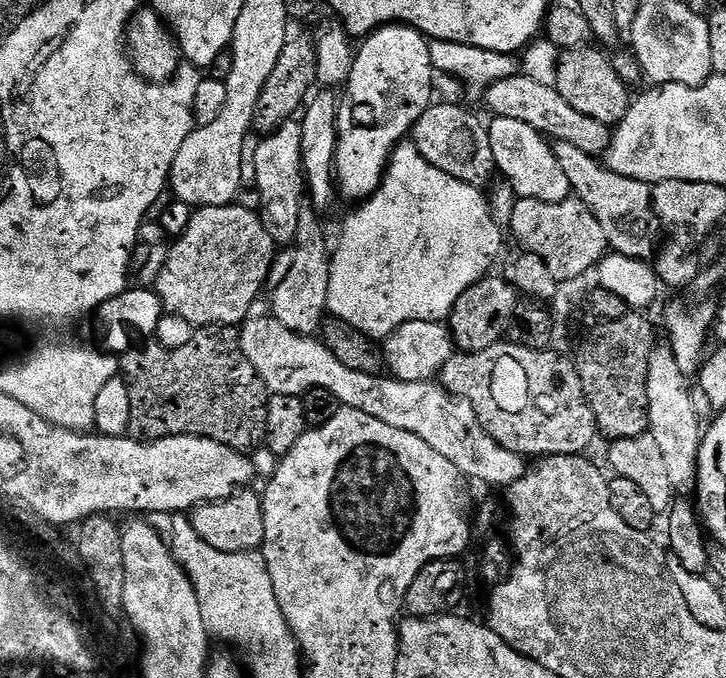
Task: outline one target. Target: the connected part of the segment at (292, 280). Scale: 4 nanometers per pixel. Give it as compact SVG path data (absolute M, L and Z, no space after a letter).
M305 206L300 210L298 218L298 234L291 252L294 262L287 271L282 284L271 289L271 315L291 332L300 336L315 337L321 331L322 321L328 306L328 265L330 248L324 245L324 228L320 225L321 217L315 208Z

